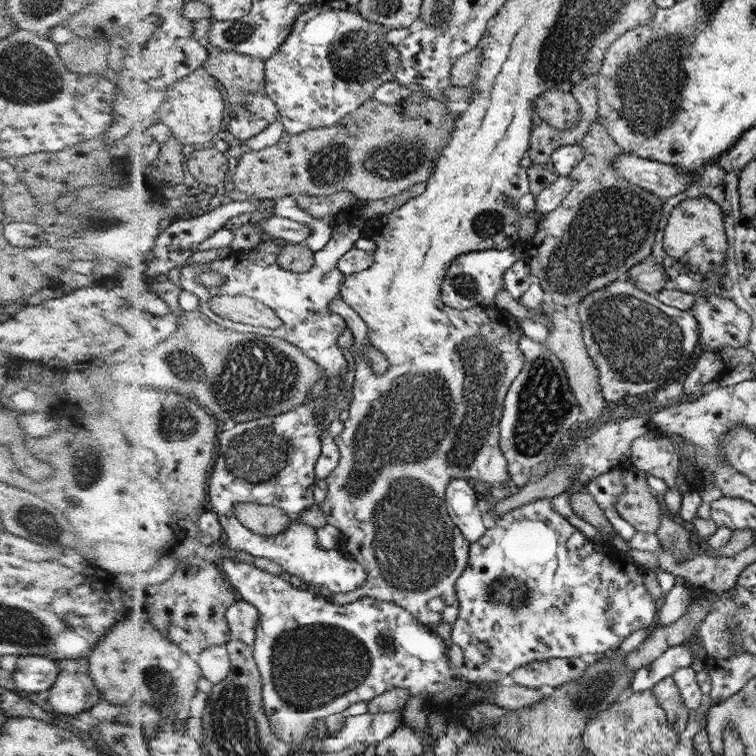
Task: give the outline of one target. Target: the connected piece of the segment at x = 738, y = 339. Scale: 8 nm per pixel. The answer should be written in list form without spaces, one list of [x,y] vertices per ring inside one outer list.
[[[717,294],[696,295],[695,300],[690,313],[702,327],[702,337],[700,337],[702,346],[706,346],[714,353],[719,353],[726,346],[742,348],[750,341],[751,328],[754,324],[751,315],[743,311],[735,302]]]

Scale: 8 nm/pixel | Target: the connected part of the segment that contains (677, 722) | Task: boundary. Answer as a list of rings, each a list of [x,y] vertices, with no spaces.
[[[672,677],[657,682],[651,691],[657,703],[666,711],[667,721],[679,734],[687,725],[689,710],[681,697],[679,688]]]

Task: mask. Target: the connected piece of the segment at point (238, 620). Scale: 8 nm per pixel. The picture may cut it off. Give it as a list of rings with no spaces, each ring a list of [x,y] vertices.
[[[246,600],[238,601],[227,614],[233,637],[242,639],[254,648],[261,622],[260,609]]]

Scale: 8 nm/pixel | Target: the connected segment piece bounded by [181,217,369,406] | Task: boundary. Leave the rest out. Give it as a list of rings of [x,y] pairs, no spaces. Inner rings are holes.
[[[361,217],[355,223],[336,227],[329,244],[315,254],[316,264],[308,272],[300,273],[282,267],[279,254],[283,252],[286,243],[270,238],[264,240],[259,248],[234,252],[226,258],[215,258],[206,268],[197,264],[195,267],[184,267],[181,275],[182,288],[200,298],[198,310],[210,320],[237,332],[258,333],[288,340],[292,345],[306,351],[308,356],[325,368],[325,381],[317,390],[322,391],[322,394],[330,394],[330,405],[335,405],[337,394],[343,390],[342,376],[348,374],[348,360],[344,356],[346,350],[340,347],[338,340],[346,332],[346,328],[349,328],[349,324],[341,314],[332,311],[331,306],[342,295],[342,286],[347,278],[347,274],[339,269],[340,259],[356,246],[360,237],[364,237],[363,230],[368,226],[368,222],[368,219]],[[222,295],[257,297],[276,310],[284,326],[269,329],[222,318],[210,308],[210,300]]]

